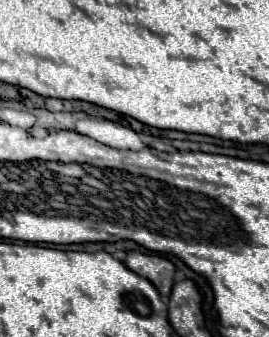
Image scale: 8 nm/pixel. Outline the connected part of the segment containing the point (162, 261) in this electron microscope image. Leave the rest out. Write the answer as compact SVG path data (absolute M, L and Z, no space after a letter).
M130 251L126 261L130 271L134 271L136 275L148 279L154 283L154 287L160 291L162 299L166 301L172 285L174 285L174 263L158 253L142 253L142 251Z

